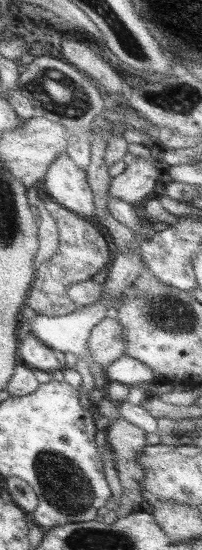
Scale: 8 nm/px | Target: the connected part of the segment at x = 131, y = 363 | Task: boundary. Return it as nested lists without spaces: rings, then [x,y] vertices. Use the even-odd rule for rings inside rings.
[[[123,355],[119,359],[115,359],[107,369],[105,369],[105,375],[111,381],[115,383],[121,383],[121,385],[143,385],[143,383],[151,383],[153,379],[157,379],[157,375],[153,373],[153,369],[149,369],[145,363],[133,359],[131,355]]]

